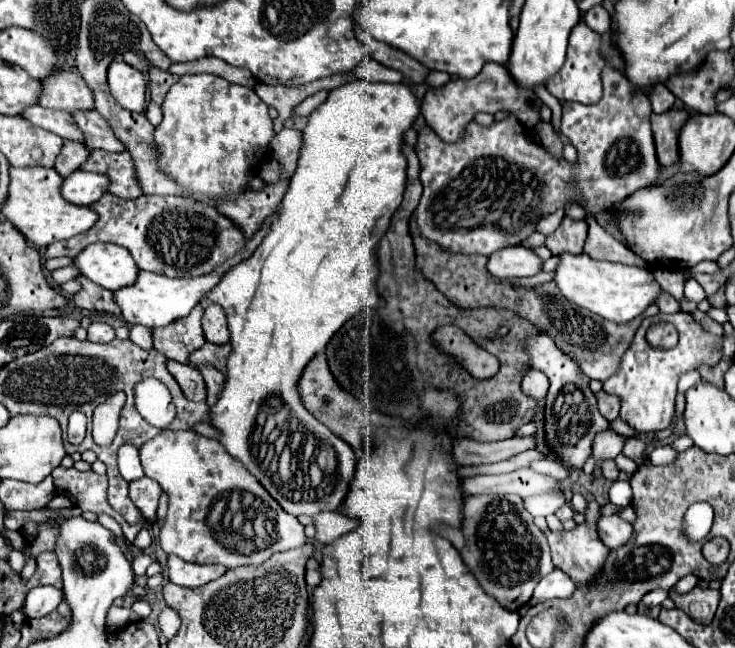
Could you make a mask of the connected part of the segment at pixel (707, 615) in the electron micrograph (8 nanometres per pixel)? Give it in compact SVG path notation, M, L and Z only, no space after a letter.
M695 586L691 592L683 596L675 596L673 590L669 590L669 596L673 598L675 606L681 608L691 620L699 624L709 624L715 616L717 604L719 604L719 592L711 588L699 588Z

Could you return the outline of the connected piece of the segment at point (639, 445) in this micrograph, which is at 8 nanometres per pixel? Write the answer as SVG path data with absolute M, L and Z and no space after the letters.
M625 438L625 448L623 448L623 454L627 458L631 458L635 464L643 464L645 462L645 452L647 452L647 446L643 440L639 438Z

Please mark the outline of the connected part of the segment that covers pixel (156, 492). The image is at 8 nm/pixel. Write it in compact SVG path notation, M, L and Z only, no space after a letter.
M143 476L143 478L129 484L129 496L131 496L133 504L145 514L147 520L155 518L157 502L159 502L161 492L163 492L161 486L155 480L147 478L147 476Z

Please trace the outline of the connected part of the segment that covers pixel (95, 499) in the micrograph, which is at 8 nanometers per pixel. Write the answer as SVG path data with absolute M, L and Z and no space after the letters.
M55 468L55 472L51 474L55 480L55 488L63 490L63 494L83 512L105 512L109 516L113 516L121 528L123 534L129 542L135 540L137 532L141 530L141 526L131 526L123 520L123 516L113 510L107 502L107 476L99 476L93 470L89 472L79 472L75 468Z

